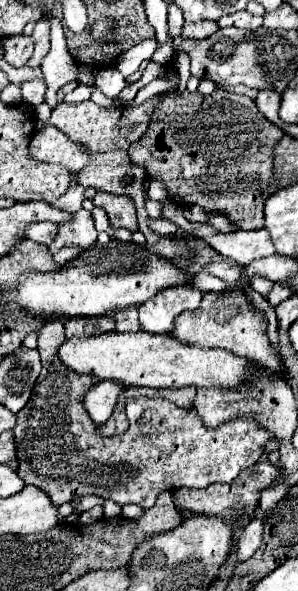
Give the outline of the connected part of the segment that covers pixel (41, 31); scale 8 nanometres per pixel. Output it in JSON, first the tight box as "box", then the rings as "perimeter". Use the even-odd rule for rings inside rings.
{"box":[27,18,51,68],"perimeter":[[[47,18],[39,20],[37,26],[35,26],[35,32],[33,32],[33,38],[35,38],[35,52],[33,52],[33,56],[29,58],[27,66],[31,66],[31,68],[41,66],[41,60],[43,60],[43,58],[47,56],[47,52],[49,52],[49,32],[51,32],[49,20],[47,20]]]}

